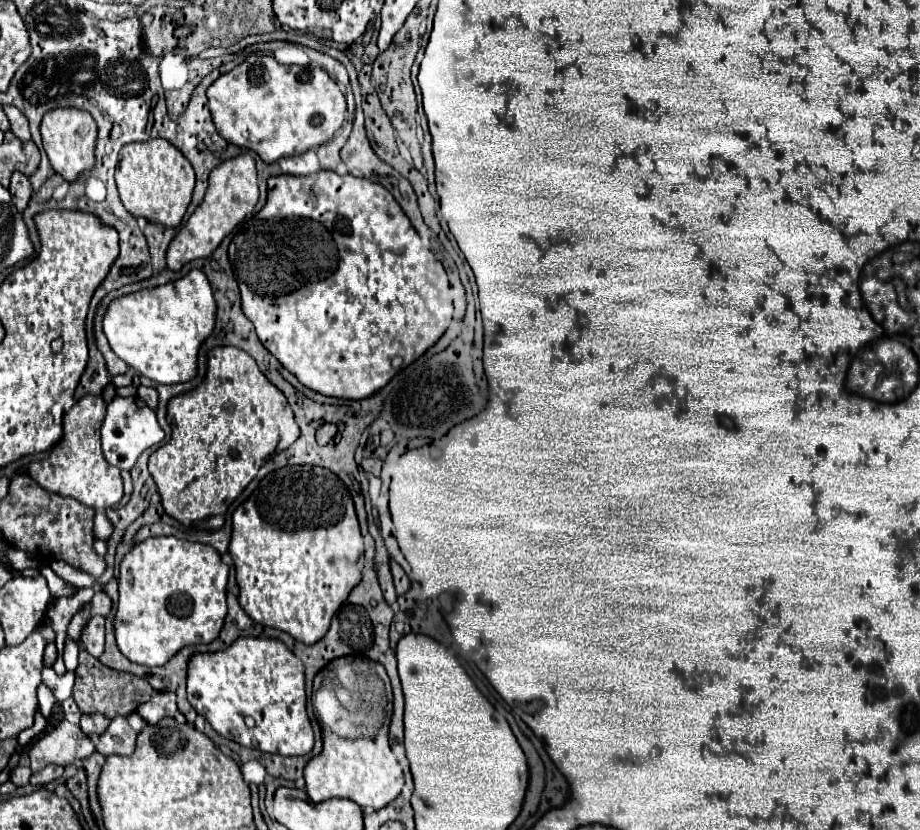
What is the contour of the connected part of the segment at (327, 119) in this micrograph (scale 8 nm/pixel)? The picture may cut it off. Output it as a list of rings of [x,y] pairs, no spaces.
[[[250,55],[242,65],[234,67],[208,87],[208,109],[220,137],[254,151],[264,163],[274,163],[282,157],[300,155],[310,147],[330,141],[334,131],[344,123],[346,99],[330,75],[318,65],[280,65],[274,57]]]

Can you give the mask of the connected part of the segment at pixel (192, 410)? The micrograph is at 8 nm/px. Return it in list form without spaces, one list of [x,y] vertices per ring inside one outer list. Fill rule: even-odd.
[[[232,345],[210,349],[204,381],[192,391],[170,399],[168,423],[172,427],[172,439],[150,455],[150,475],[158,487],[164,511],[182,525],[196,525],[206,531],[216,531],[224,525],[228,505],[256,477],[258,469],[274,453],[288,449],[300,435],[292,409],[282,391],[278,391],[278,387],[264,377],[248,353]]]

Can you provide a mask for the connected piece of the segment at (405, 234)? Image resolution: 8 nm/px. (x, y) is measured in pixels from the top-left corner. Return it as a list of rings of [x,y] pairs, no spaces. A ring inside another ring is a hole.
[[[318,171],[310,177],[294,177],[294,175],[276,175],[268,179],[268,201],[262,207],[258,215],[252,215],[248,221],[244,221],[228,247],[228,259],[232,263],[234,275],[240,285],[240,297],[242,297],[242,311],[256,327],[256,335],[262,341],[262,345],[292,373],[296,379],[306,385],[312,391],[318,391],[322,395],[330,397],[342,397],[342,399],[366,399],[378,389],[382,389],[392,377],[394,369],[390,365],[392,357],[402,357],[404,365],[410,365],[416,361],[428,347],[432,347],[448,329],[452,321],[452,289],[448,283],[448,275],[442,267],[442,263],[422,245],[422,239],[410,225],[410,219],[404,215],[396,199],[390,191],[386,191],[382,185],[358,179],[352,175],[336,175],[334,171]]]

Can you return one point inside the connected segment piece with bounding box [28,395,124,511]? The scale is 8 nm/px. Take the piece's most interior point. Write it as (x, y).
(76, 468)

